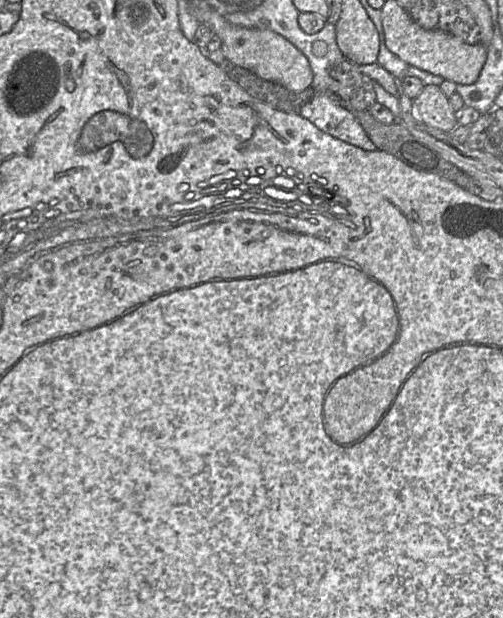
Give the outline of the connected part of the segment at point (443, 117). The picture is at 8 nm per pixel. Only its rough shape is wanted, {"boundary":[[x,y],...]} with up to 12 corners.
{"boundary":[[424,85],[413,103],[429,126],[449,132],[458,125],[448,97]]}

